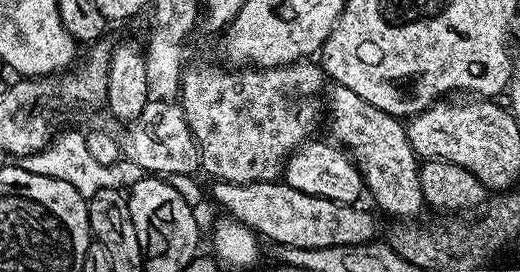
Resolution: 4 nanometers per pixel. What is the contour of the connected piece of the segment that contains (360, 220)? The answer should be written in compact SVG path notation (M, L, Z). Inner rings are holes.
M214 180L212 200L226 209L232 220L239 221L253 230L258 238L274 241L277 247L287 249L322 249L323 247L339 247L340 245L368 245L377 233L377 221L365 209L357 209L356 204L344 201L332 201L315 195L307 195L303 191L295 191L295 187L286 185L284 180L260 181L259 183L227 183Z

